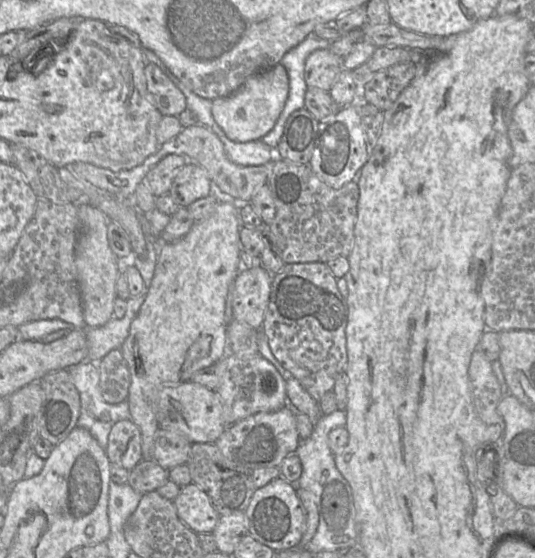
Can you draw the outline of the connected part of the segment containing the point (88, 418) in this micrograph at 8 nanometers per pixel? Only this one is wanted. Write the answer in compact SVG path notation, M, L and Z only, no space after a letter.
M86 360L66 369L80 394L77 426L87 429L106 452L112 426L118 421L131 419L128 397L118 404L109 404L103 399L96 362Z

